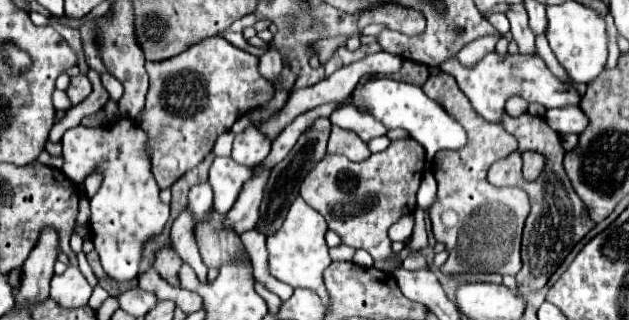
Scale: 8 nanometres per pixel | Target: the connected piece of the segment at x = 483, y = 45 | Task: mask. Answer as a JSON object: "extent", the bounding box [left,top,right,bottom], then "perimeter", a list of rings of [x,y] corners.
{"extent":[457,36,497,66],"perimeter":[[[485,36],[485,38],[479,38],[471,44],[467,44],[459,54],[457,54],[457,60],[461,60],[463,66],[473,66],[473,62],[479,62],[479,58],[485,56],[485,52],[491,52],[497,44],[497,38],[493,36]]]}

